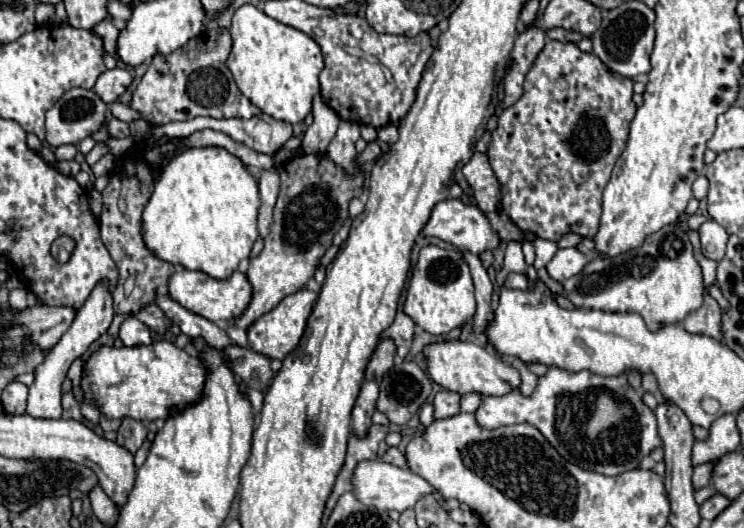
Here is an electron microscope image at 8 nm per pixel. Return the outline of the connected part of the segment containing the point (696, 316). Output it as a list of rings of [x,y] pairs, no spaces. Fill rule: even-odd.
[[[705,292],[703,296],[703,306],[691,314],[687,314],[687,318],[683,320],[683,328],[691,334],[701,334],[701,336],[709,336],[715,340],[723,340],[723,332],[721,332],[721,308],[719,304]]]

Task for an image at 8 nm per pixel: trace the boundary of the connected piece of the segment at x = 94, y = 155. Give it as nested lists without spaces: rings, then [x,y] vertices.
[[[97,142],[97,144],[95,144],[95,148],[85,156],[85,158],[87,158],[87,164],[89,164],[89,166],[93,166],[101,156],[105,156],[105,154],[107,154],[107,150],[109,150],[109,146],[107,146],[107,144]]]

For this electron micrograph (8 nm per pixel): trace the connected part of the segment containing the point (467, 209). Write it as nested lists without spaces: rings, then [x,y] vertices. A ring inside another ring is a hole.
[[[441,200],[435,204],[433,212],[431,212],[431,218],[427,222],[427,226],[423,228],[423,234],[425,236],[435,236],[435,238],[441,238],[461,250],[469,250],[471,254],[481,254],[485,250],[497,250],[499,244],[501,244],[501,238],[499,234],[493,230],[489,218],[475,206],[475,204],[465,204],[463,200]]]

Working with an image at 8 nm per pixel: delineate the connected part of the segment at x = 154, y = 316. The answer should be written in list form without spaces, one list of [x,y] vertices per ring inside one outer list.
[[[147,304],[143,306],[137,314],[135,314],[137,320],[141,320],[145,326],[149,326],[151,330],[157,330],[157,332],[165,332],[167,326],[171,326],[171,322],[167,322],[167,318],[163,316],[163,312],[159,312],[159,306],[157,304]]]

